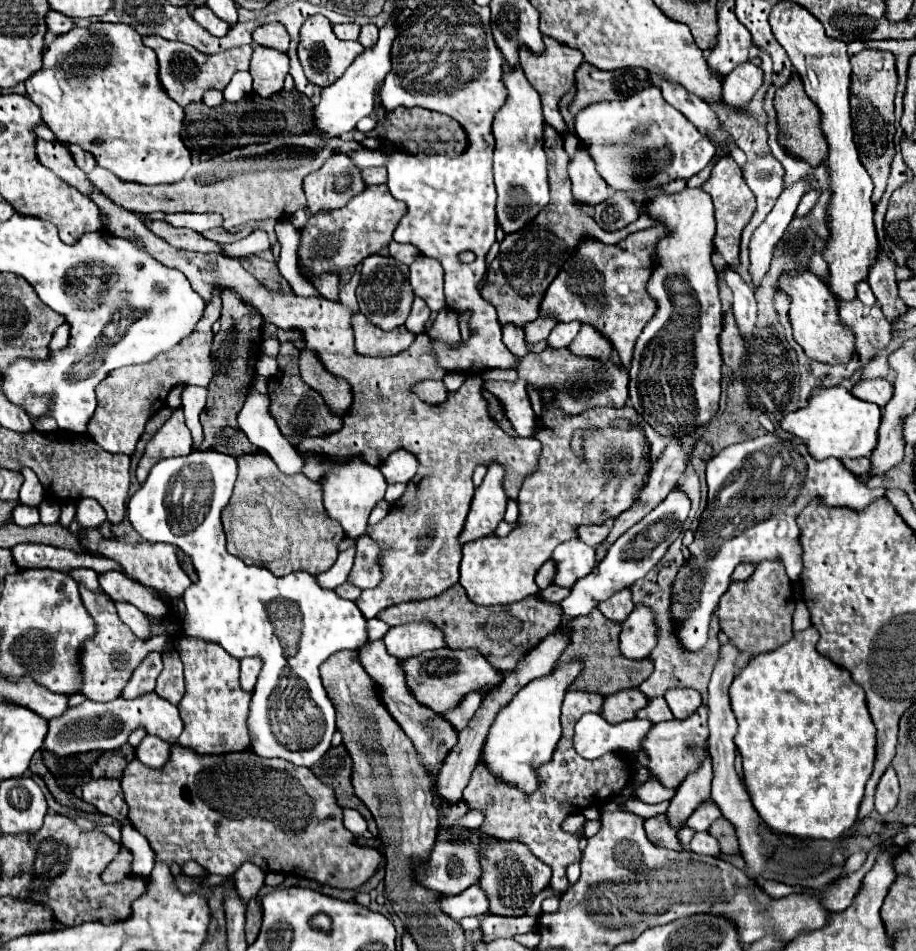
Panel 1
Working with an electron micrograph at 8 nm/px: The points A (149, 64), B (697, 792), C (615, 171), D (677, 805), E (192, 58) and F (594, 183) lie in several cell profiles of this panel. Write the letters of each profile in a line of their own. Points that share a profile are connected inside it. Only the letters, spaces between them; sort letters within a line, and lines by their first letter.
A
B D
C
E
F

